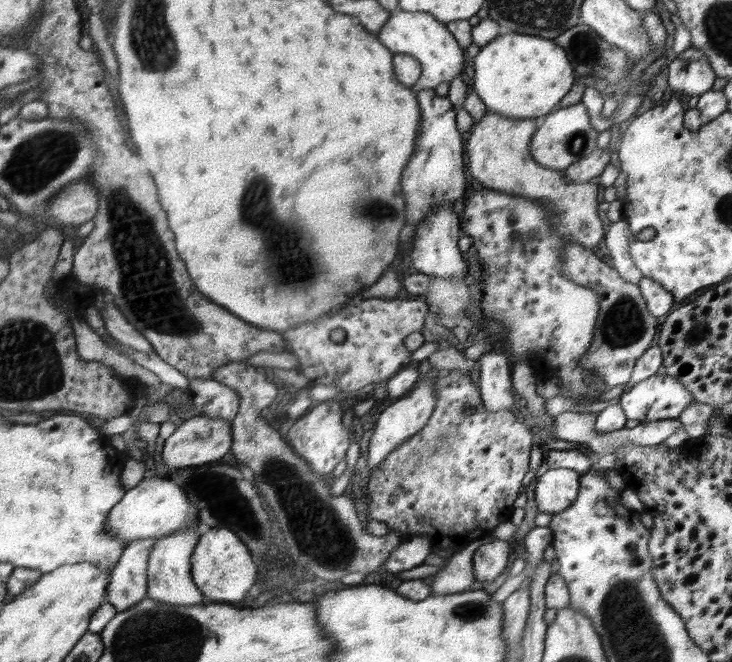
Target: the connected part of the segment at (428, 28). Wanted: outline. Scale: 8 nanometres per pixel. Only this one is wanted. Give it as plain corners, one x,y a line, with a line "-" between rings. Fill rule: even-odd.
394,10
376,37
388,50
391,50
392,54
407,54
422,64
420,78
410,87
416,94
420,90
435,89
443,82
452,82
455,76
465,71
468,63
465,49
458,44
445,27
445,23
436,20
428,13

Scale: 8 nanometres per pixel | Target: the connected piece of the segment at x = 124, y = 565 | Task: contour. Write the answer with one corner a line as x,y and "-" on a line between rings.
157,537
129,542
109,574
105,600
123,611
147,597
147,564

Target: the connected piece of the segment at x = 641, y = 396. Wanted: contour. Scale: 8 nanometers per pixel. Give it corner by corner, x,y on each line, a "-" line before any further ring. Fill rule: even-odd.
652,375
637,382
629,392
618,392
618,403
628,420
640,423
677,419
692,402
692,395
676,378

